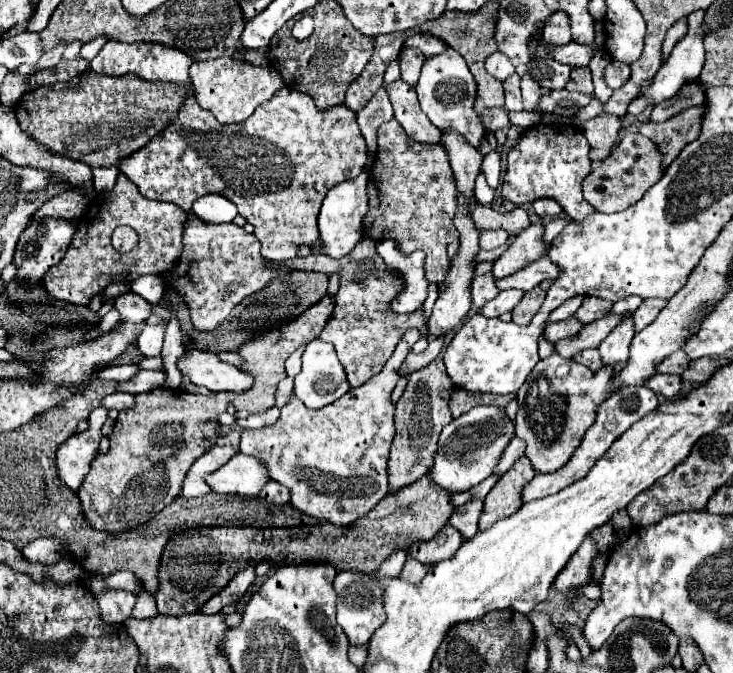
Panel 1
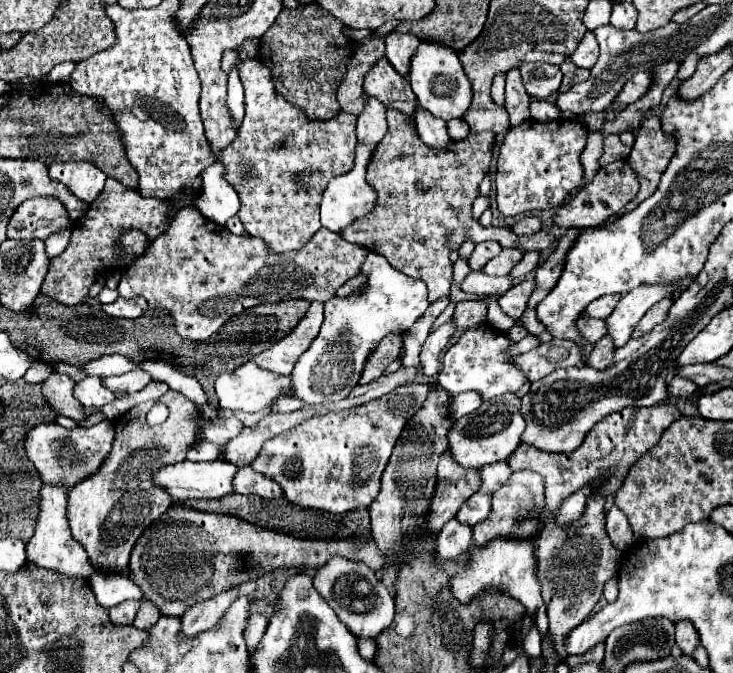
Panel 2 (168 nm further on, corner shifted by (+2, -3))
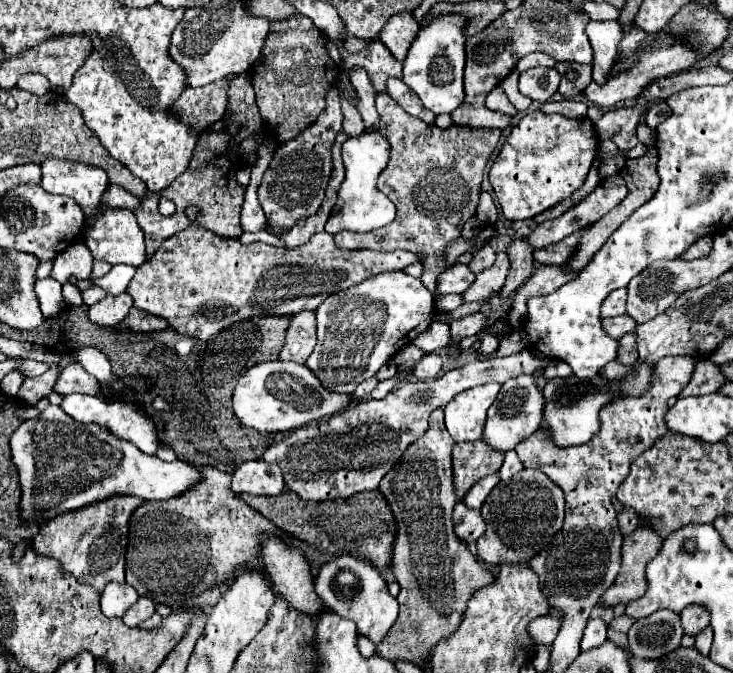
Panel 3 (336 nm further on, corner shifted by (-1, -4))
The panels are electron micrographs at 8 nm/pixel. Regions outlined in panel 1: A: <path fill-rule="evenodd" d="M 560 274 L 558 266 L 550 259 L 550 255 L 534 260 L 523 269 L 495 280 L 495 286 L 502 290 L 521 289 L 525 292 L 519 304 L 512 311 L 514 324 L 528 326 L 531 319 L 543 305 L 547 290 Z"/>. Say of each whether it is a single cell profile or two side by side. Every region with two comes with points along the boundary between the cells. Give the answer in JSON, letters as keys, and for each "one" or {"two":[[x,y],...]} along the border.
{"A":{"two":[[552,281],[545,279],[525,292]]}}

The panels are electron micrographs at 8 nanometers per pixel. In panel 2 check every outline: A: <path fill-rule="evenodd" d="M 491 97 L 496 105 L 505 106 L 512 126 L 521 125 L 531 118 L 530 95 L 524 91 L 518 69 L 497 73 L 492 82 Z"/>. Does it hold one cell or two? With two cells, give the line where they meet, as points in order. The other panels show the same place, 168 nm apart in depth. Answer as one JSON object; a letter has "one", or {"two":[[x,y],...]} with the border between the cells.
{"A":{"two":[[506,72],[503,92],[504,105]]}}

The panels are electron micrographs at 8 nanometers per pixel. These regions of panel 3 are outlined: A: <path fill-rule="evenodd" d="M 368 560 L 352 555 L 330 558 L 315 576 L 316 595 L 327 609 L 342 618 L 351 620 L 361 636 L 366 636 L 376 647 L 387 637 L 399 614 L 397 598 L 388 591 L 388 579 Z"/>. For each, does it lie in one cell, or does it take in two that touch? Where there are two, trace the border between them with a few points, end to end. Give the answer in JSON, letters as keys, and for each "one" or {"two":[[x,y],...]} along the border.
{"A":"one"}

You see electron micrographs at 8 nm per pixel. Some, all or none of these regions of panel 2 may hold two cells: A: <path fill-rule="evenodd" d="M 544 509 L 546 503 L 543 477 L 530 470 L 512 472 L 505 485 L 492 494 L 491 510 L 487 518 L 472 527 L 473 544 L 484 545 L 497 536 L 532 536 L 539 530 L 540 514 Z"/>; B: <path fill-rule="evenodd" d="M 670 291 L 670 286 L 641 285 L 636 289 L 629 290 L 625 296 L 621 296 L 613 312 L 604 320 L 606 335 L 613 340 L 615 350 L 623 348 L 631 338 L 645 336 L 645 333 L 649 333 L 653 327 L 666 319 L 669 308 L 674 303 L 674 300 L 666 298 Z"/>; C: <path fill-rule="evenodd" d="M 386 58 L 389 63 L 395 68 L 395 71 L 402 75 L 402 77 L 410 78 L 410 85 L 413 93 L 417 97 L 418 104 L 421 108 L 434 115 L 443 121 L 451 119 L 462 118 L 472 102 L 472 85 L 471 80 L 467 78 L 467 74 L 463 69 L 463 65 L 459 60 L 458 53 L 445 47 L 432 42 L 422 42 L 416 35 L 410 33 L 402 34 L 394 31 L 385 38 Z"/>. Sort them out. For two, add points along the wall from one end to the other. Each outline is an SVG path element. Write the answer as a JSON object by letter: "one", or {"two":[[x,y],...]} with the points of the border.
{"A":"one","B":{"two":[[665,298],[658,300],[638,321],[632,330],[632,337]]},"C":{"two":[[421,41],[409,61],[408,76]]}}

